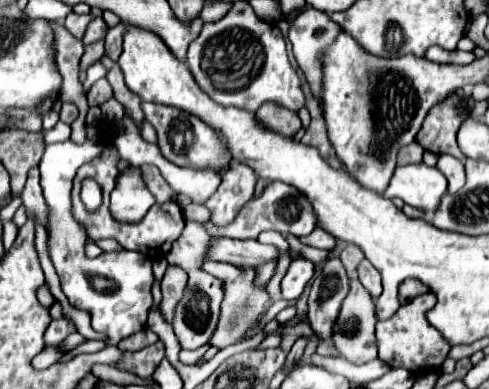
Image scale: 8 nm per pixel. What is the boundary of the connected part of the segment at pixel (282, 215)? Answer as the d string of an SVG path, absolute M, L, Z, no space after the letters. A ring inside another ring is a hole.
M274 181L274 183L268 183L262 191L262 195L250 199L242 209L240 213L236 215L236 219L226 225L226 227L218 227L218 225L210 225L206 223L206 231L210 233L210 237L232 237L232 239L250 239L250 237L258 237L258 233L266 231L266 229L272 229L272 231L278 231L282 235L308 235L316 229L316 217L314 217L314 211L310 207L310 203L306 201L306 197L292 185L286 185L286 183L280 183L280 181Z

